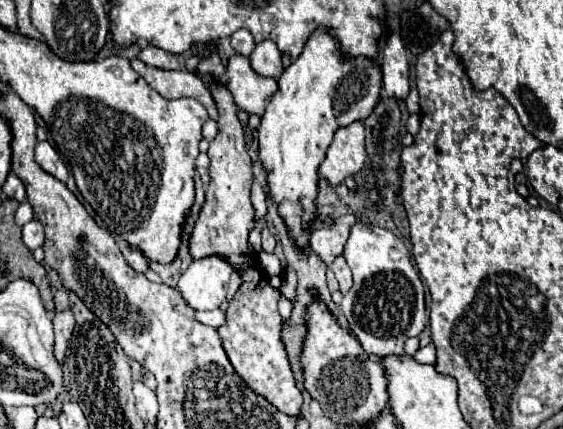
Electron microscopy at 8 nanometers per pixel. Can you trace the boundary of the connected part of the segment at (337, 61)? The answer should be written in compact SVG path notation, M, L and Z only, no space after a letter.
M317 27L303 53L277 79L279 91L269 101L259 125L259 159L267 169L271 197L291 229L297 245L309 243L309 223L315 219L317 169L339 127L365 121L381 99L383 73L379 59L345 57L327 27Z

